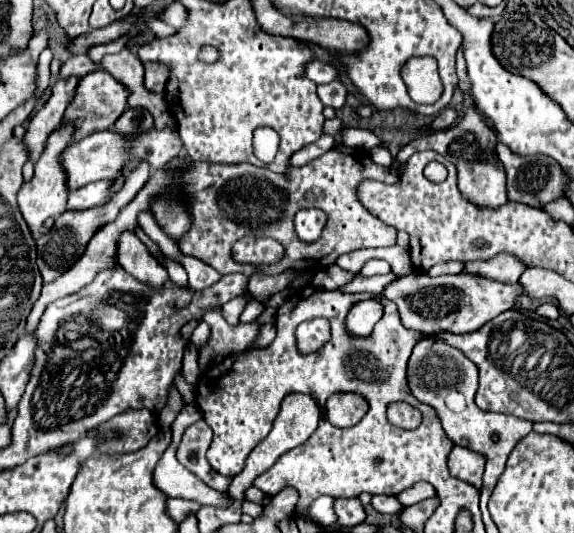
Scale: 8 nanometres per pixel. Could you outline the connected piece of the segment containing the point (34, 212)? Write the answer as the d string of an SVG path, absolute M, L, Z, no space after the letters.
M64 125L64 127L58 127L50 137L48 137L48 143L46 143L46 149L42 153L42 157L38 159L36 167L34 167L34 177L30 181L26 181L22 185L22 189L18 191L18 205L20 205L20 211L22 211L22 217L24 221L28 223L28 229L32 231L32 237L38 239L42 235L42 227L44 227L44 221L48 217L58 217L66 211L66 199L68 199L68 187L66 187L66 173L62 169L62 165L58 163L58 155L64 147L68 147L72 139L72 125Z

